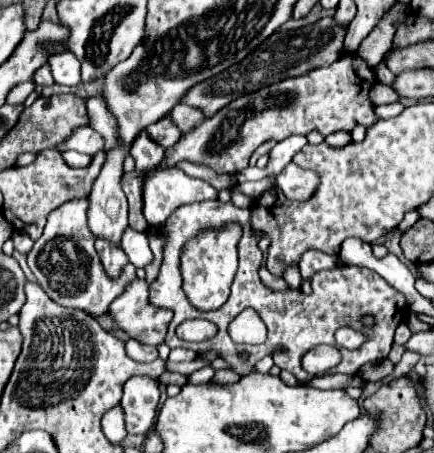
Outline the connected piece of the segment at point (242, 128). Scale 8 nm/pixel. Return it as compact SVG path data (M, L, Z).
M345 54L331 66L317 68L305 76L289 78L233 100L221 108L221 112L215 112L197 124L193 132L181 134L181 140L165 150L161 166L175 168L179 162L187 160L209 166L217 174L235 174L235 168L245 168L253 150L267 140L285 140L291 134L305 136L311 130L319 130L327 136L337 130L351 132L357 124L371 126L377 120L373 104L367 98L373 84L375 72L357 54Z

